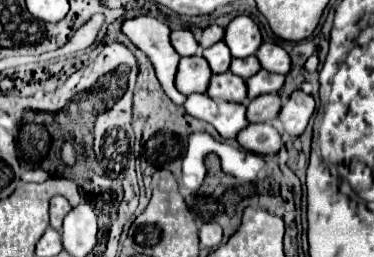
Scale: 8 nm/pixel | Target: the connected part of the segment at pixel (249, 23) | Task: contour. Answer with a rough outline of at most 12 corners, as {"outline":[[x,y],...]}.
{"outline":[[236,16],[224,32],[234,58],[246,58],[262,44],[252,18]]}

